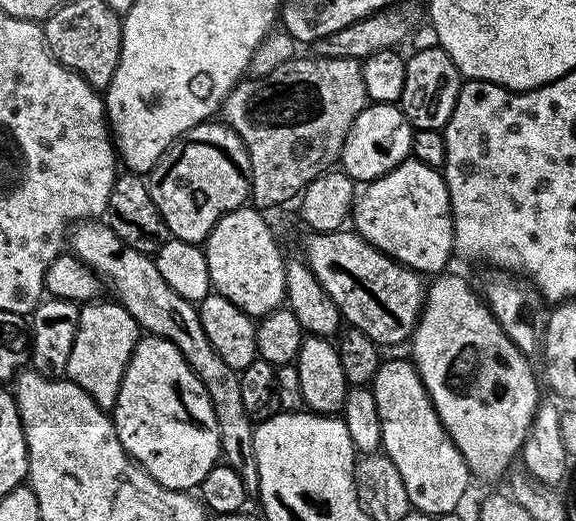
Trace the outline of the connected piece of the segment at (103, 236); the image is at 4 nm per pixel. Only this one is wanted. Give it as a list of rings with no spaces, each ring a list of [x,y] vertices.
[[[105,220],[79,221],[69,230],[68,245],[75,257],[97,273],[111,289],[119,305],[123,305],[136,319],[139,330],[152,337],[163,337],[173,343],[184,355],[188,367],[204,383],[204,391],[208,391],[208,399],[212,399],[212,411],[216,411],[216,423],[220,431],[221,460],[236,475],[240,475],[244,483],[244,491],[248,495],[258,492],[260,471],[256,467],[256,443],[254,442],[255,422],[250,420],[248,411],[244,411],[244,398],[240,391],[239,370],[228,367],[220,354],[212,348],[212,343],[204,331],[204,323],[200,323],[200,315],[195,302],[184,299],[164,283],[164,275],[156,267],[153,256],[136,251],[136,247],[128,247],[116,231],[106,224]]]

